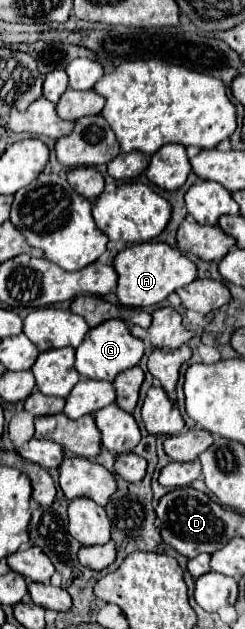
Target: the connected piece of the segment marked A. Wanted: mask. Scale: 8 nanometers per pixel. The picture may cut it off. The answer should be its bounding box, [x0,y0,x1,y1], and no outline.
[113,241,197,307]

